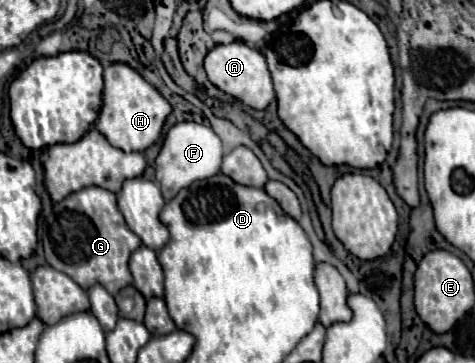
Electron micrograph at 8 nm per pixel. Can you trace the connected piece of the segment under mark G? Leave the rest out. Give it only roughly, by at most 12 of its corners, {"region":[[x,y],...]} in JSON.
{"region":[[82,188],[42,224],[46,262],[88,290],[130,286],[116,194]]}

